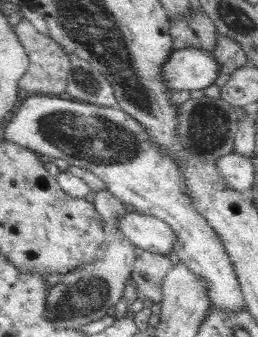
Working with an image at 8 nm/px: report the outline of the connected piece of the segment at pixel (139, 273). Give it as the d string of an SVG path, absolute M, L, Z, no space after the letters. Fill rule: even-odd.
M135 247L135 262L131 277L140 297L150 299L154 304L160 304L162 301L161 285L164 276L173 264L167 255Z

